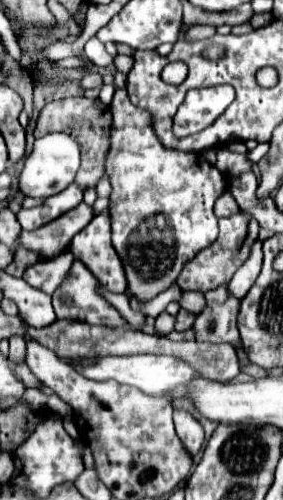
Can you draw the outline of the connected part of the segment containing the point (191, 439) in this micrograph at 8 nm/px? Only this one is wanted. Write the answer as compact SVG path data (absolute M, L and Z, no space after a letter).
M174 410L174 426L176 434L182 438L186 450L194 456L200 452L204 444L204 428L202 424L186 410Z

